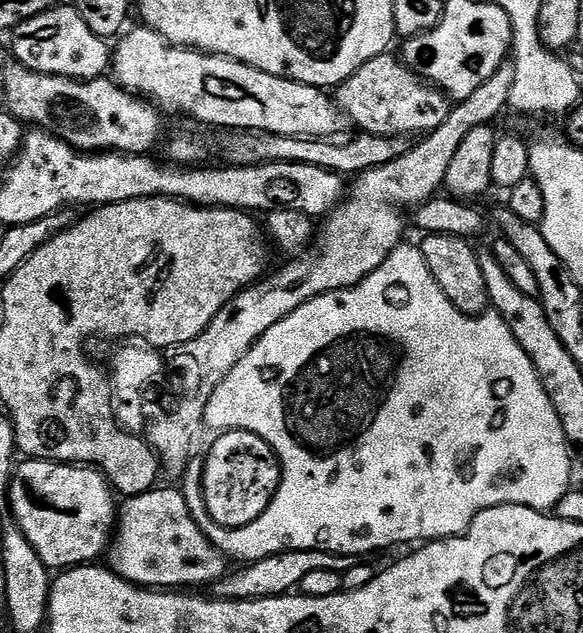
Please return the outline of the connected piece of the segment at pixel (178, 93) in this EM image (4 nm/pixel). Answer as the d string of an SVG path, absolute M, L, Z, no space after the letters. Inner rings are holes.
M139 26L131 32L125 31L119 37L114 48L114 59L110 65L114 79L127 92L147 98L159 106L165 113L181 112L200 124L213 124L224 130L243 130L245 132L269 132L279 136L297 136L303 140L323 140L337 135L336 132L346 124L335 99L325 89L315 88L297 80L288 80L285 76L266 74L254 66L246 66L237 60L225 56L209 56L206 52L197 52L183 46L177 46L162 38L147 26Z

